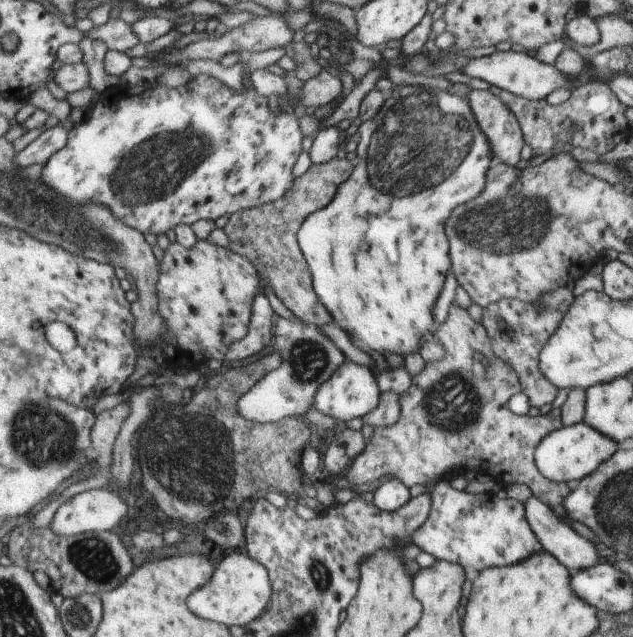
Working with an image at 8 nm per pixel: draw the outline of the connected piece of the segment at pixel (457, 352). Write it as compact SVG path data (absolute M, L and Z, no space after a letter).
M456 303L450 305L450 311L446 321L441 325L441 329L437 330L436 340L447 350L447 357L440 360L434 361L434 363L425 363L424 369L412 378L412 384L402 395L398 397L398 403L400 403L400 418L396 421L395 425L388 427L376 427L374 428L374 433L372 433L372 438L370 442L366 445L366 450L361 451L360 454L354 459L354 463L350 465L346 479L352 483L352 485L364 485L366 483L371 483L379 481L381 478L386 475L393 475L394 478L400 480L406 487L411 488L416 484L426 486L426 483L436 483L436 479L442 479L442 475L448 477L448 471L452 471L454 474L459 473L466 469L475 470L478 474L488 475L500 484L503 488L506 488L506 485L510 483L520 483L530 487L530 491L536 498L540 498L544 504L550 506L550 508L561 517L567 518L566 512L564 511L564 501L567 500L568 495L570 495L570 487L566 483L558 483L554 481L549 481L546 477L543 477L543 474L540 473L538 467L535 465L535 453L539 448L539 445L551 435L552 432L555 432L558 429L563 428L563 421L561 418L561 409L553 409L547 415L539 415L537 417L530 417L530 415L516 415L508 409L508 369L502 361L496 361L494 357L494 348L491 339L483 325L481 323L475 323L470 318L468 311Z

